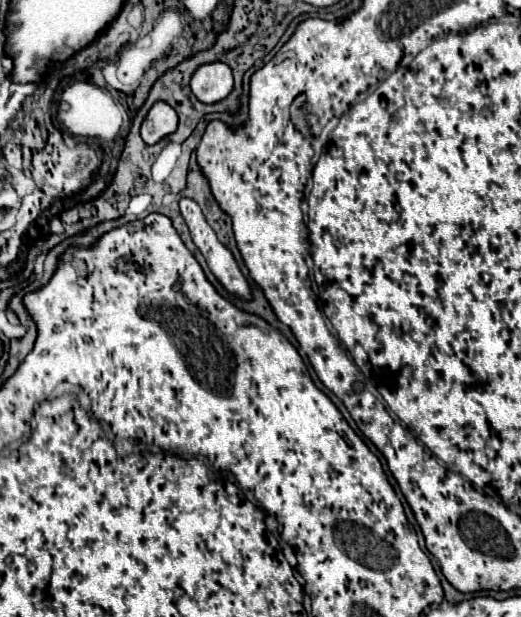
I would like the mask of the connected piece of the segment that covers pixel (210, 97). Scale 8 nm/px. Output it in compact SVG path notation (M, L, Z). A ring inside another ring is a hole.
M222 61L202 63L190 79L190 89L202 103L216 103L224 99L232 91L232 85L232 71Z

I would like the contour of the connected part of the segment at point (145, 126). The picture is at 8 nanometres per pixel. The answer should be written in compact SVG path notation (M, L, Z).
M156 101L142 123L142 139L148 145L154 145L162 137L176 131L176 125L178 125L176 111L166 101Z

